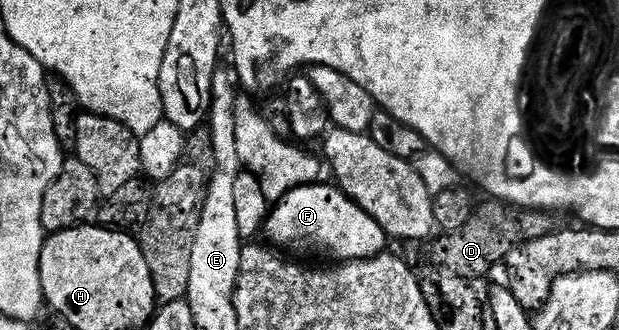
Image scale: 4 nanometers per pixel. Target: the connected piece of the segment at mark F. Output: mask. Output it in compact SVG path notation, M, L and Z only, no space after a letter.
M325 183L304 184L300 188L291 189L285 197L272 205L263 227L264 235L269 235L268 243L281 250L290 248L293 252L305 252L310 248L313 252L330 256L330 261L333 262L369 260L372 256L382 255L386 251L387 237L379 222L375 222L375 218L363 211L346 192L332 183Z

